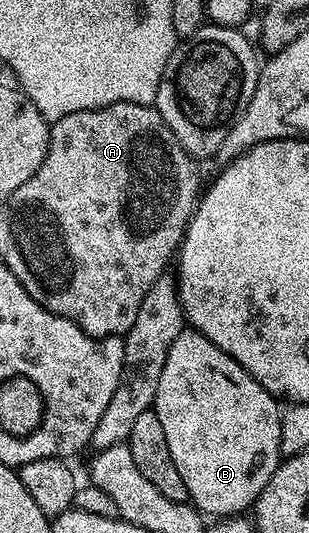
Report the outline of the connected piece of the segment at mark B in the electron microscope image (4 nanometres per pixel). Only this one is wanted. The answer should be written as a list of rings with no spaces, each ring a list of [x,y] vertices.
[[[184,329],[180,333],[180,337],[176,337],[176,341],[172,341],[172,345],[168,349],[168,361],[164,361],[164,373],[160,373],[160,385],[156,385],[156,397],[152,410],[156,413],[156,417],[160,417],[160,425],[164,425],[164,437],[168,441],[168,450],[172,453],[172,461],[176,461],[176,470],[180,472],[180,477],[184,477],[189,502],[206,517],[209,515],[214,515],[210,517],[238,517],[249,512],[283,458],[280,449],[282,411],[279,400],[268,394],[240,364],[232,361],[232,357],[228,357],[228,353],[224,353],[219,347],[212,345],[212,341],[208,341],[208,337],[204,337],[193,329]]]

